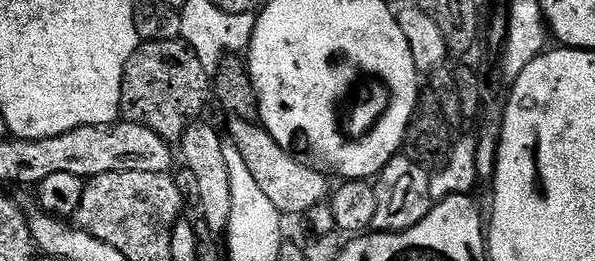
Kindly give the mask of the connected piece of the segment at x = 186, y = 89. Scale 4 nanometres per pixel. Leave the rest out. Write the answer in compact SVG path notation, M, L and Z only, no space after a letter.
M181 39L138 44L137 50L125 65L125 74L121 80L120 116L131 123L154 129L164 141L180 142L190 122L196 122L202 116L200 113L204 111L208 101L211 101L211 73L200 63L191 46Z

